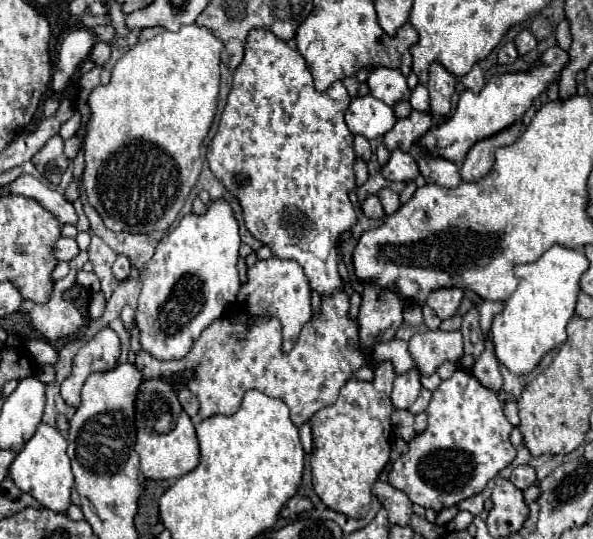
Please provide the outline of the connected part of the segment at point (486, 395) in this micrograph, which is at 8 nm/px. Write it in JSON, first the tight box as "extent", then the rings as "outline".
{"extent":[389,369,517,511],"outline":[[[457,369],[451,379],[441,381],[441,385],[433,391],[433,399],[427,407],[427,417],[427,431],[415,435],[415,439],[409,443],[409,453],[401,455],[393,463],[393,469],[389,473],[389,483],[401,489],[413,503],[425,509],[433,507],[441,511],[443,507],[453,507],[459,501],[481,493],[487,481],[493,479],[501,469],[505,469],[517,455],[515,447],[509,441],[513,425],[503,415],[503,403],[491,389],[483,387],[473,377],[473,373],[465,369]]]}

